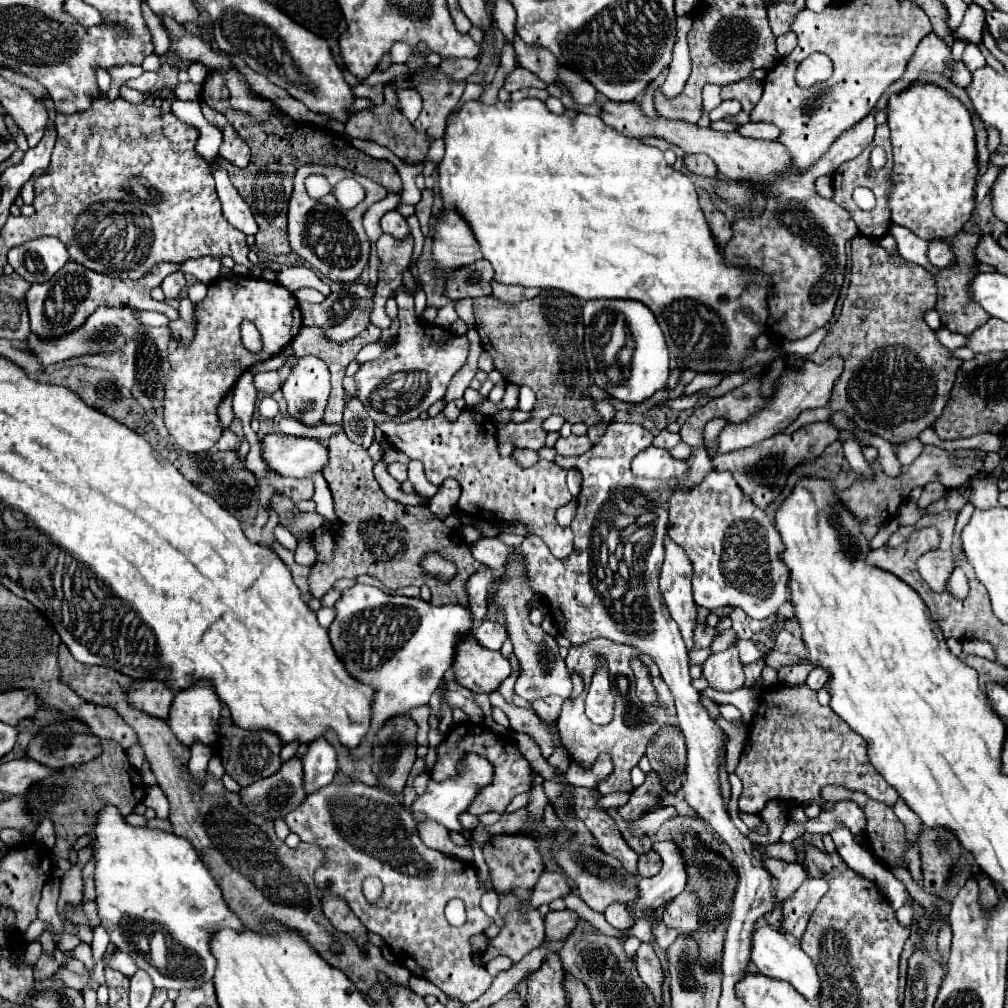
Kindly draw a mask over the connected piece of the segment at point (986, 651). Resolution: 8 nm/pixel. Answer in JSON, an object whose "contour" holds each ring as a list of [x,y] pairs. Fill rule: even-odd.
{"contour":[[[965,641],[963,643],[963,655],[977,655],[977,657],[985,657],[989,661],[997,661],[995,657],[995,649],[985,643],[985,641]]]}

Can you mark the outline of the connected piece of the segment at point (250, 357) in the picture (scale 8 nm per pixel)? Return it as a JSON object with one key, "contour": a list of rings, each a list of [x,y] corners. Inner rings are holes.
{"contour":[[[229,275],[217,277],[209,285],[207,297],[195,305],[195,331],[191,343],[183,345],[175,335],[171,335],[169,341],[171,371],[165,381],[163,419],[181,449],[203,453],[217,443],[223,433],[217,419],[221,399],[249,367],[281,353],[299,333],[301,321],[295,295],[279,283],[263,281],[253,275]],[[243,319],[253,321],[263,337],[263,351],[257,355],[249,353],[241,343],[239,325]]]}

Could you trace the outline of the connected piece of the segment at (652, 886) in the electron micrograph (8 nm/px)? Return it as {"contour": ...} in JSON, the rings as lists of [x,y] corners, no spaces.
{"contour":[[[661,841],[653,845],[653,851],[659,853],[663,867],[655,877],[639,881],[639,897],[629,909],[631,917],[635,919],[639,919],[643,909],[657,909],[665,901],[683,893],[687,887],[687,871],[681,847],[675,841]]]}

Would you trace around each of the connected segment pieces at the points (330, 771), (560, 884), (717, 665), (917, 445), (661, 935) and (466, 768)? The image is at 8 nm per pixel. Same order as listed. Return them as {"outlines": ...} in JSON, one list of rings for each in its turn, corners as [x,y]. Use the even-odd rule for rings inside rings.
{"outlines":[[[[325,739],[313,741],[309,745],[309,751],[303,759],[303,789],[305,795],[311,795],[319,791],[321,787],[333,783],[337,775],[337,753],[333,745],[329,745]]],[[[545,871],[543,877],[539,877],[539,883],[535,885],[535,893],[531,895],[531,905],[539,907],[543,903],[567,897],[569,893],[573,893],[573,887],[567,883],[567,879],[561,873]]],[[[731,645],[721,653],[713,653],[703,663],[703,677],[717,691],[735,691],[743,687],[743,665],[737,657],[737,647]]],[[[911,439],[907,443],[897,445],[897,457],[903,465],[909,465],[921,451],[923,451],[923,443],[919,439]]],[[[655,927],[653,929],[653,941],[661,947],[661,949],[669,949],[669,945],[675,941],[675,937],[679,935],[679,931],[677,929],[669,929],[669,931],[665,931],[667,927]]],[[[467,753],[465,761],[457,765],[457,777],[455,779],[447,779],[447,781],[429,781],[425,795],[417,797],[417,801],[413,803],[413,815],[419,821],[425,819],[435,819],[437,823],[445,825],[449,831],[457,831],[463,835],[463,827],[459,823],[459,815],[467,811],[467,807],[475,801],[475,797],[479,795],[479,791],[487,785],[491,785],[493,781],[493,765],[487,761],[487,757],[481,757],[477,753]]]]}

